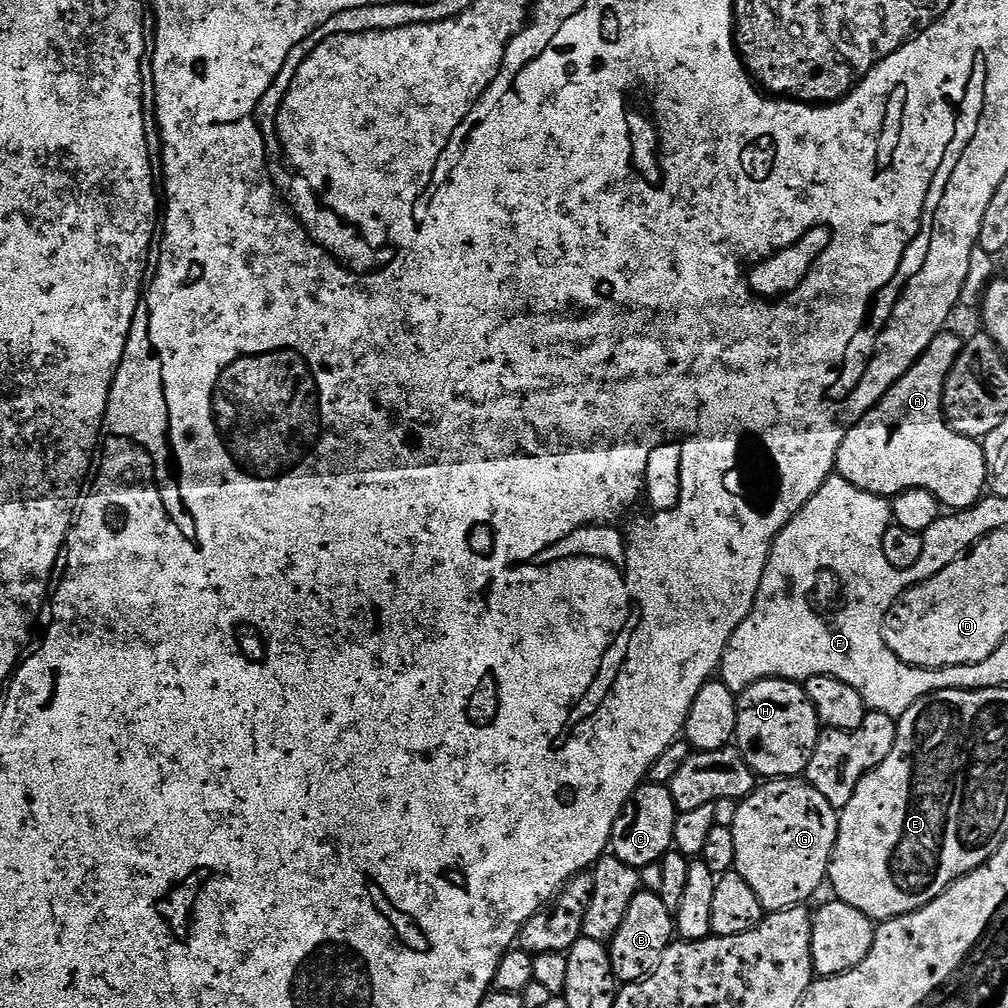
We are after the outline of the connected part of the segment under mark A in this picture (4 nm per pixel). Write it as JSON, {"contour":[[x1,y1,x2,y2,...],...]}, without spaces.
{"contour":[[941,330,934,342,912,363,907,374,872,407,861,420,842,438,842,446,836,451,835,471,846,482,858,486,875,496,891,498,906,490,930,490,941,505,948,510,959,510,974,506,986,492,988,471,981,441,963,436,948,425,944,419,944,387,954,362,958,362,960,351,964,349,965,337,956,332]]}

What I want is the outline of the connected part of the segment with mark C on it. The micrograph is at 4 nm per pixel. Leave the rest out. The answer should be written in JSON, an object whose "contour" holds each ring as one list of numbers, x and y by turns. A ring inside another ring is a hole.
{"contour":[[643,783,634,790,634,794,624,804,622,814,618,814,618,818,612,827,612,842,610,845,611,855,616,856,622,862,626,862,626,866,647,870,648,867,659,865,667,852,673,851,674,845,674,826,677,818,676,803,672,797,671,787,667,784,650,784]]}

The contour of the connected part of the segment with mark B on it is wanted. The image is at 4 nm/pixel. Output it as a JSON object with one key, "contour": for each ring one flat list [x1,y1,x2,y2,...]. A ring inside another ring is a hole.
{"contour":[[642,890,630,902,630,910,626,910,626,918,622,918,622,926,614,934,607,945,610,954,610,966,614,970,617,981,621,985,637,984,652,974,658,966,662,954,674,943,676,921,674,913,662,902,659,891]]}

